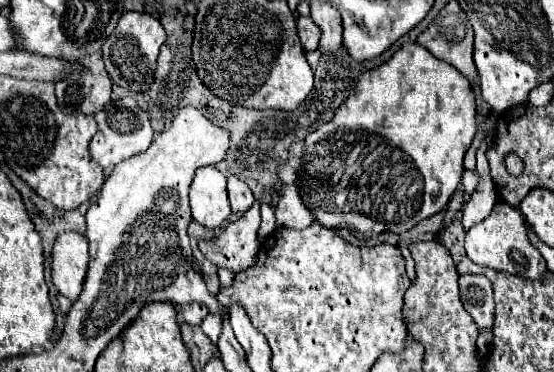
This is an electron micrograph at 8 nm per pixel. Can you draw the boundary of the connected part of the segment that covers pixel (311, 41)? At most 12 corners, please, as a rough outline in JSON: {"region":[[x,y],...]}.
{"region":[[298,16],[298,38],[304,52],[316,50],[320,28]]}

